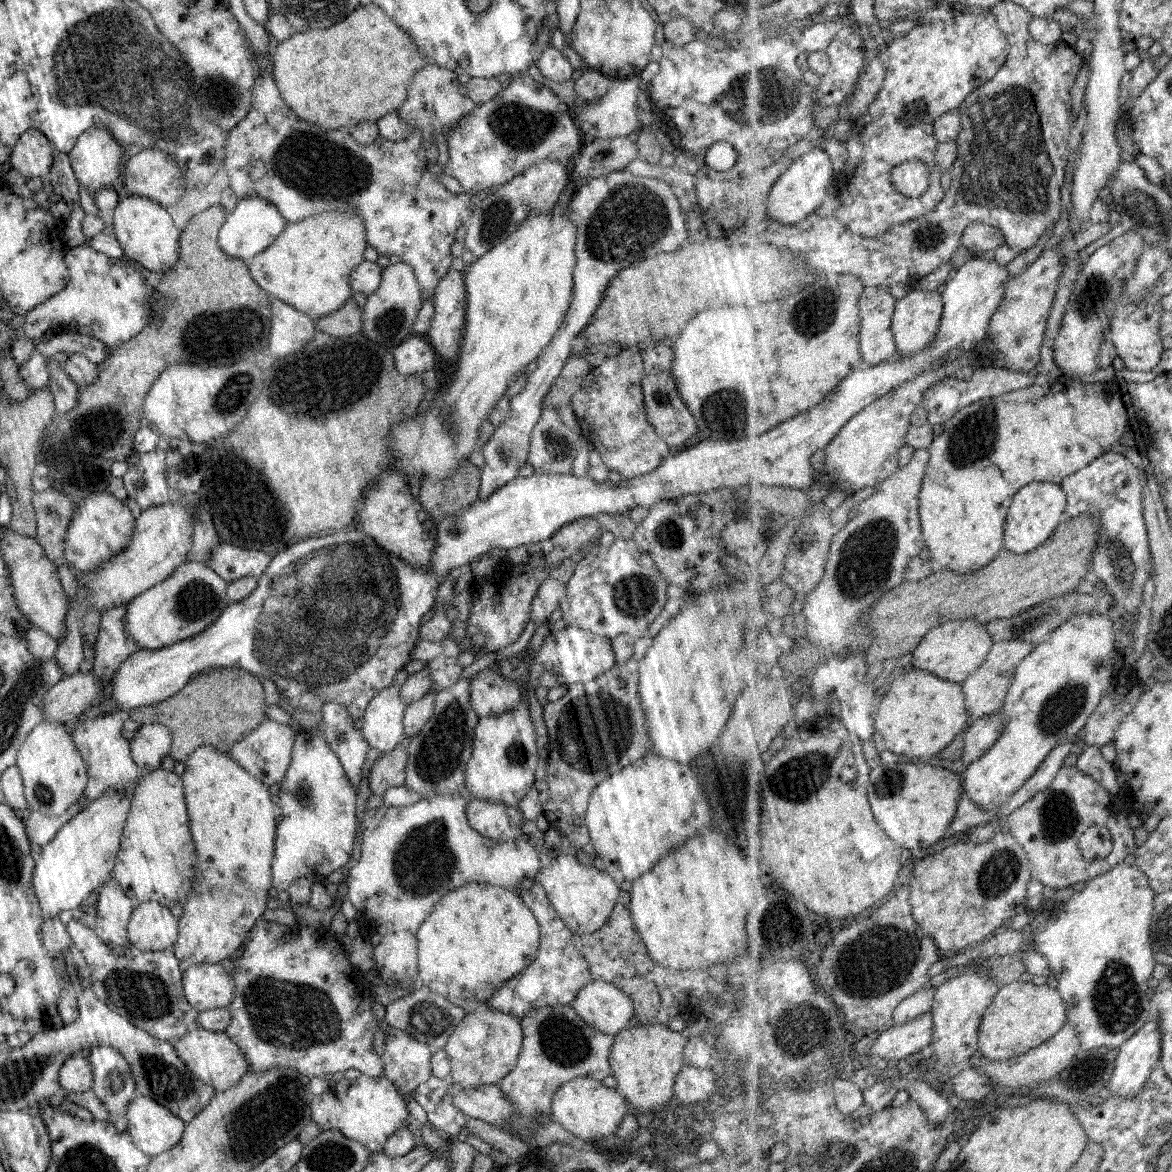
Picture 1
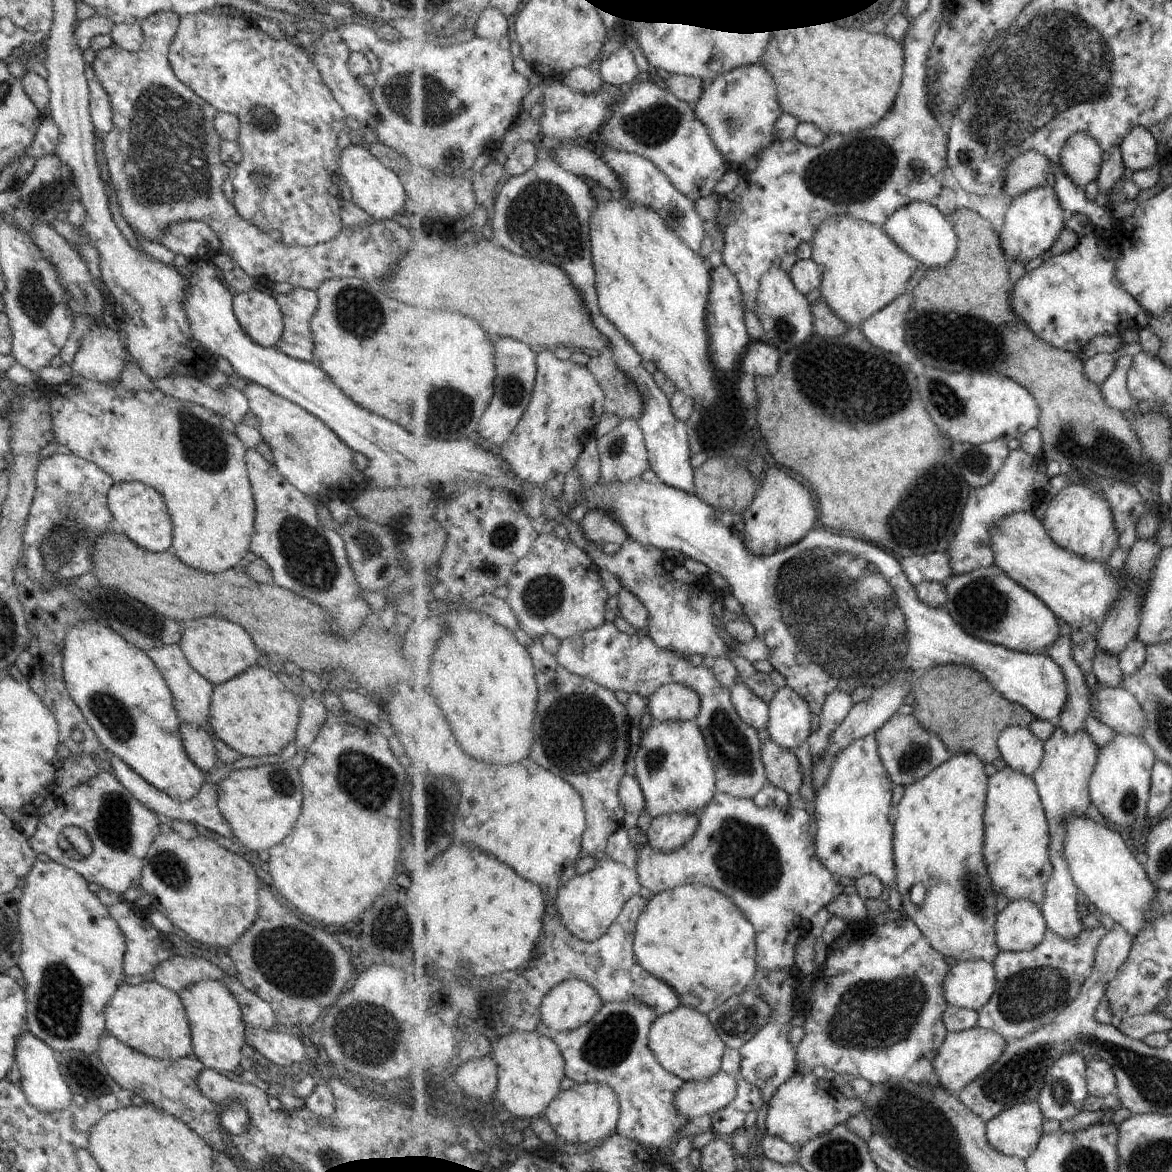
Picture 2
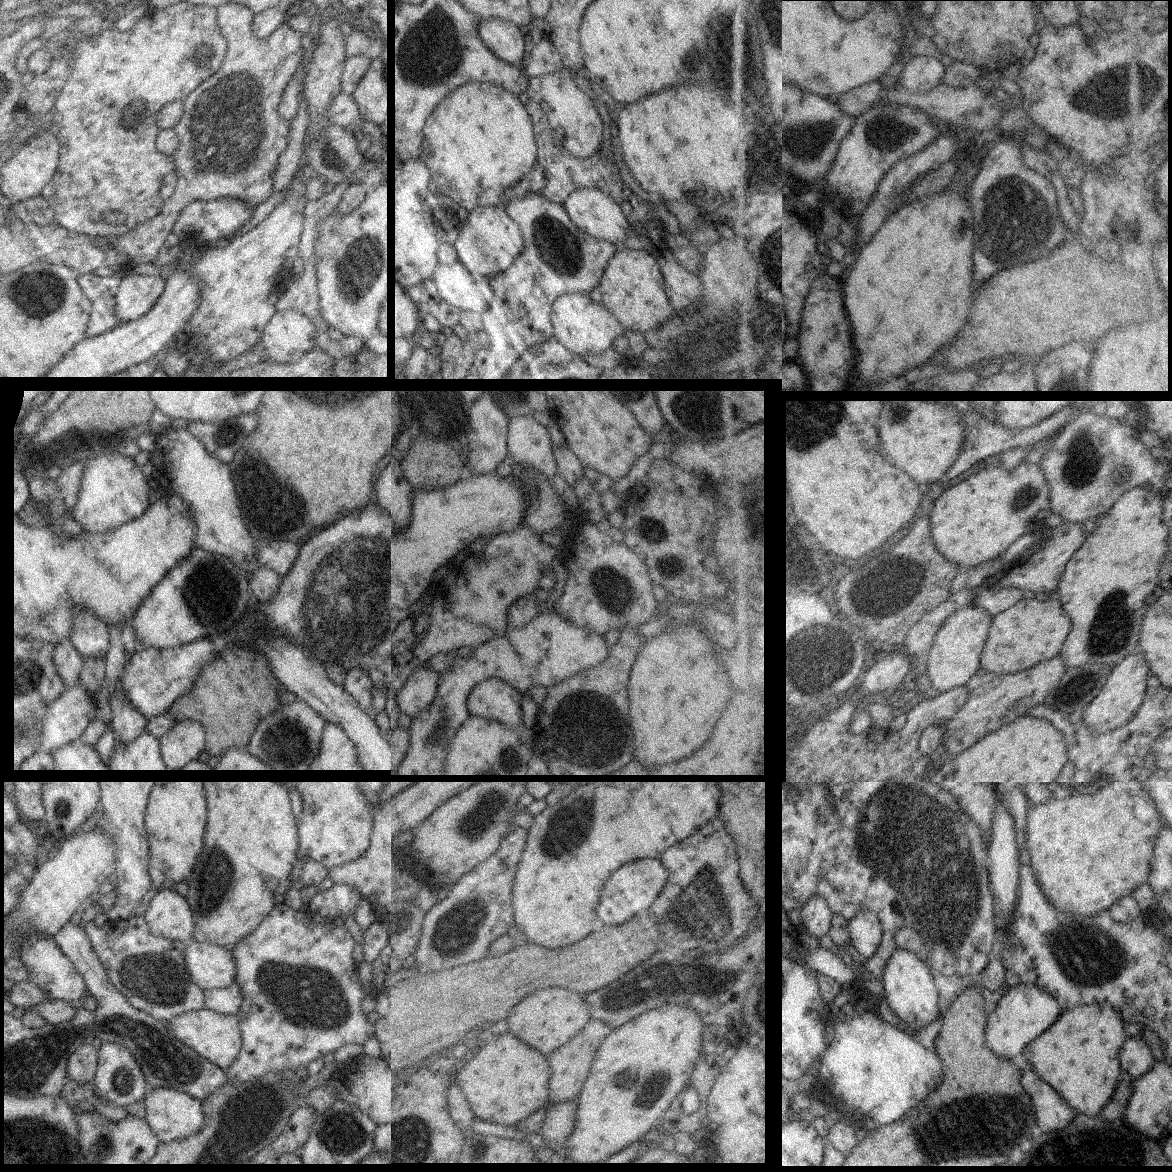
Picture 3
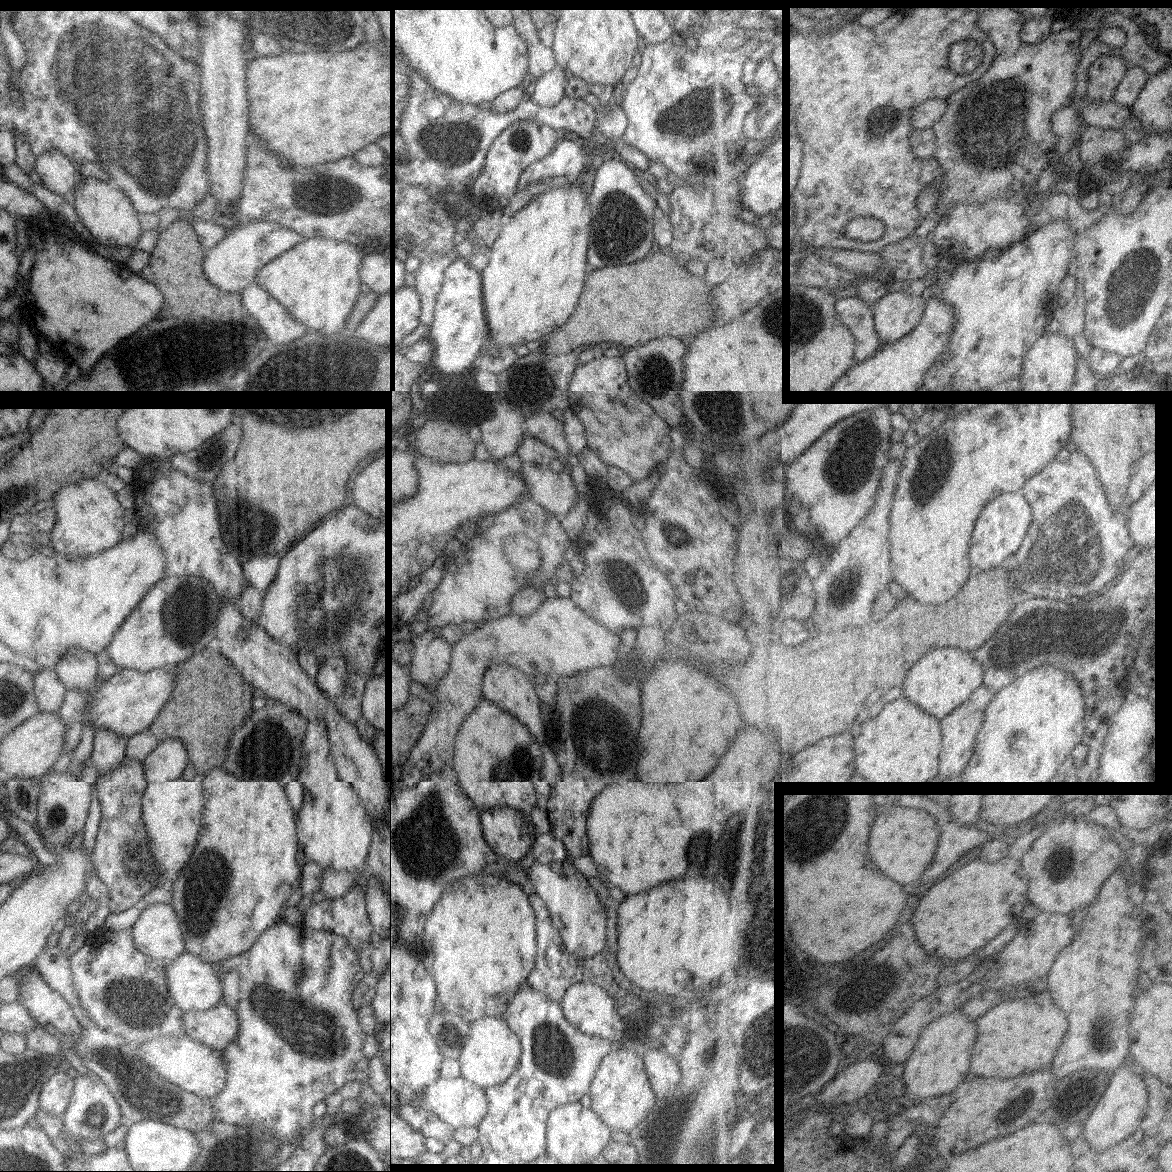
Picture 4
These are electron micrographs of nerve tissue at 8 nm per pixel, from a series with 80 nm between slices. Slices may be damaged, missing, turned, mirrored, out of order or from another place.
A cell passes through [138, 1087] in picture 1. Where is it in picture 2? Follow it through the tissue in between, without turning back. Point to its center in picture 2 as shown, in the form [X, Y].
[1169, 1081]

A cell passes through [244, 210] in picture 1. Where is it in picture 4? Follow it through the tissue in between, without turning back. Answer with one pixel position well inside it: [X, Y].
[254, 243]

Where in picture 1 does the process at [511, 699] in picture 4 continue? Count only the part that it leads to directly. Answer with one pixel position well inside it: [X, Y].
[489, 693]

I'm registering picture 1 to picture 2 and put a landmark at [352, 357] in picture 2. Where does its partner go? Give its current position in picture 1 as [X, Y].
[819, 357]

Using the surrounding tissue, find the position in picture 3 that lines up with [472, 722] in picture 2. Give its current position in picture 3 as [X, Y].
[697, 721]

